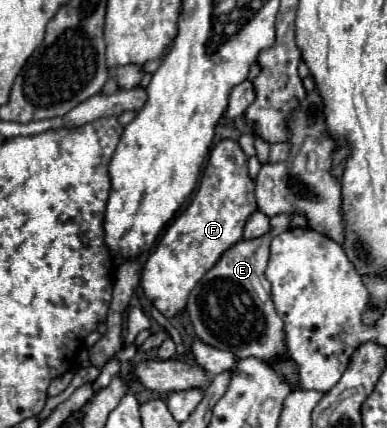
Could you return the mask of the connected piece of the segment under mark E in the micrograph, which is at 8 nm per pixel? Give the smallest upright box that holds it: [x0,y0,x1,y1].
[188,214,290,360]

